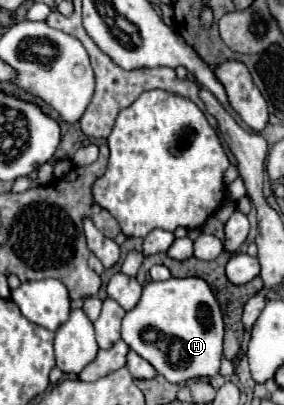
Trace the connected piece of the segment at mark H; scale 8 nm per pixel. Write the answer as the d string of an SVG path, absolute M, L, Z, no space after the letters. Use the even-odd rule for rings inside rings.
M170 278L144 284L138 304L122 320L122 340L146 358L168 382L184 382L198 376L218 376L222 360L224 322L206 282L200 278Z

